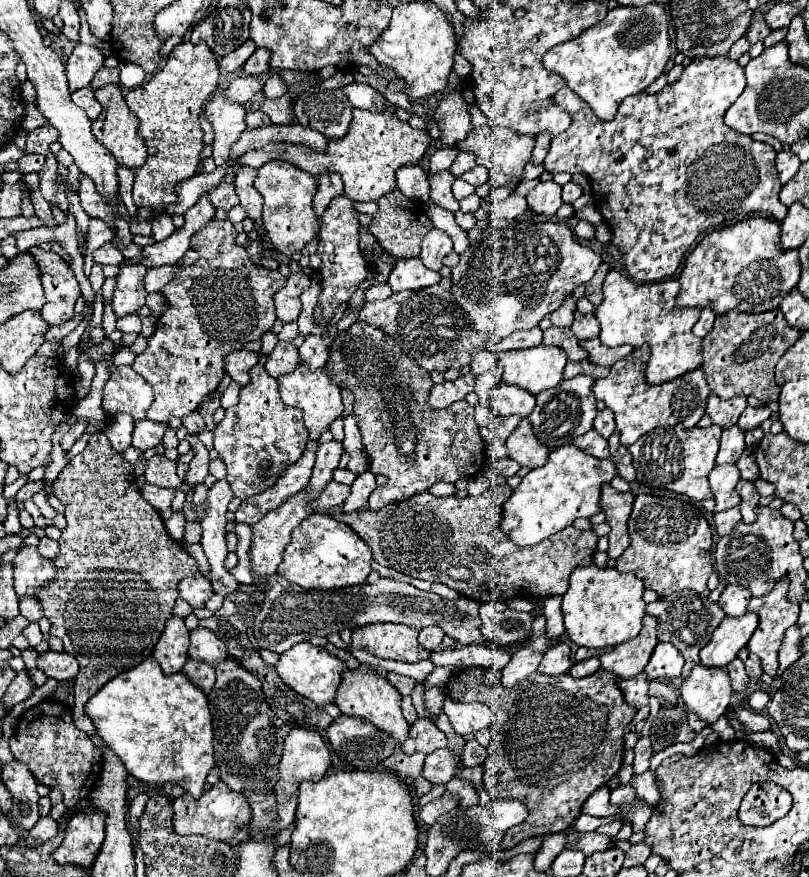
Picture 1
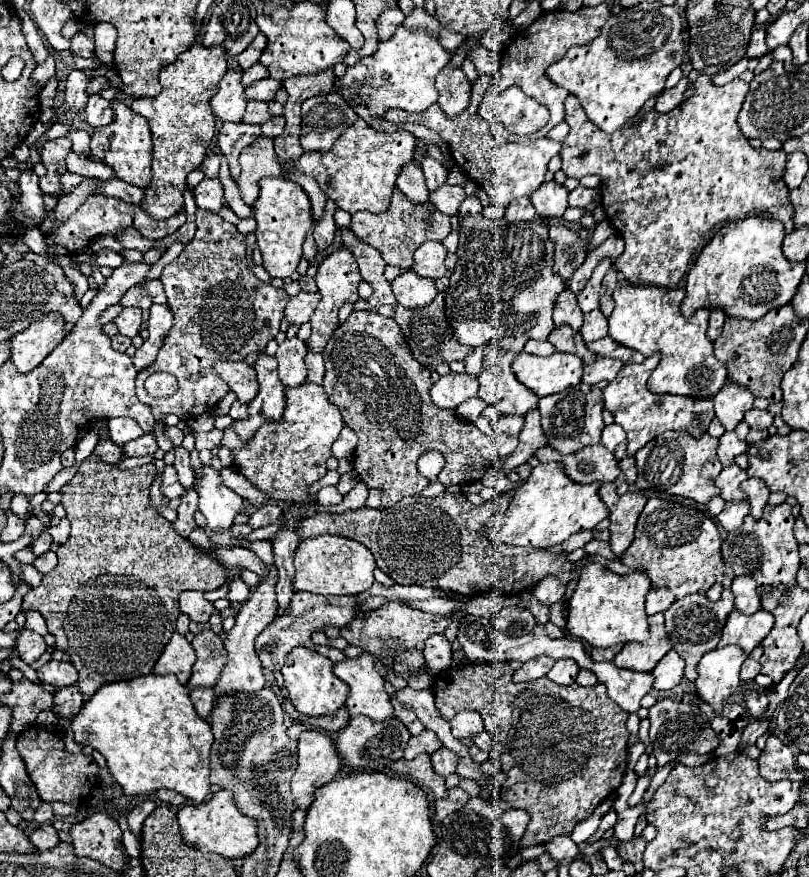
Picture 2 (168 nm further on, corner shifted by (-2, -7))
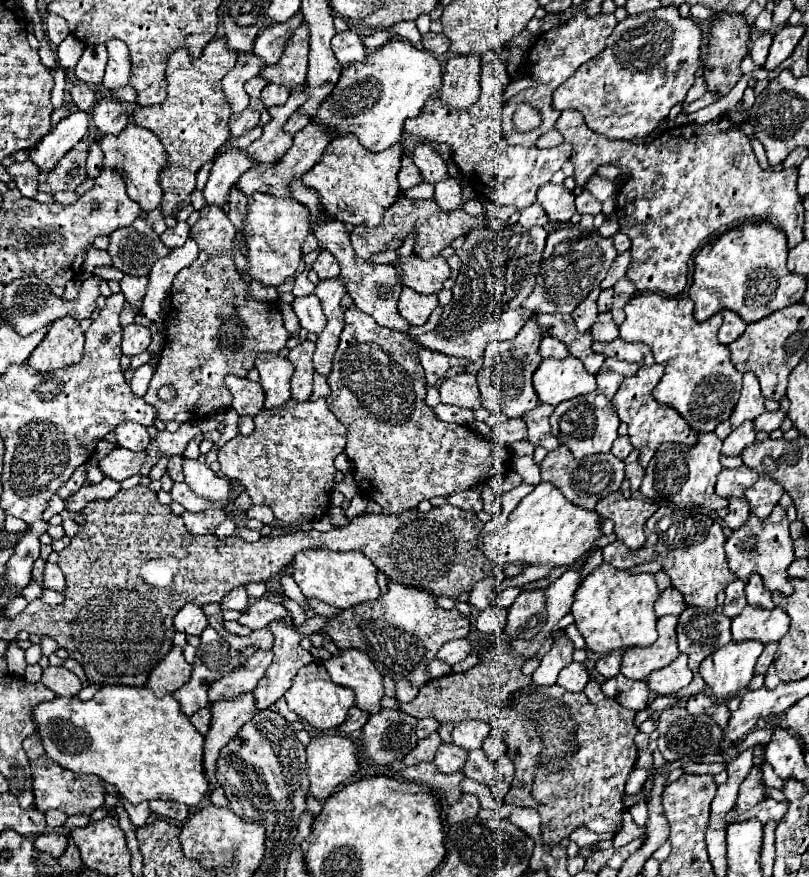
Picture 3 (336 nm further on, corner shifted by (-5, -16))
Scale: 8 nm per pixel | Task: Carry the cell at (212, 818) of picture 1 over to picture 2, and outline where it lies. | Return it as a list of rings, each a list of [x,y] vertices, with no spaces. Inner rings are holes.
[[[219,789],[215,795],[211,795],[199,805],[183,805],[177,813],[177,821],[181,827],[181,837],[189,847],[213,851],[225,859],[243,859],[253,853],[259,845],[257,821],[237,811],[233,803],[233,793],[227,789]]]

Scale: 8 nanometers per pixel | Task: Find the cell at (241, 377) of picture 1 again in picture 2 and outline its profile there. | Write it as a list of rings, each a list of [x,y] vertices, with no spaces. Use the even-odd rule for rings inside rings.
[[[217,361],[215,371],[221,375],[221,379],[229,385],[229,389],[237,395],[241,403],[251,403],[259,391],[255,369],[249,367],[245,361]]]

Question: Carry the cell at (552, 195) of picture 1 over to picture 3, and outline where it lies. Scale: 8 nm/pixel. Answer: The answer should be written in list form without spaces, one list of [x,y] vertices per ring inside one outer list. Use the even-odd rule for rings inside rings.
[[[544,184],[538,190],[538,202],[542,204],[542,208],[546,210],[546,214],[552,222],[568,222],[576,212],[574,194],[570,190],[566,190],[564,186]]]

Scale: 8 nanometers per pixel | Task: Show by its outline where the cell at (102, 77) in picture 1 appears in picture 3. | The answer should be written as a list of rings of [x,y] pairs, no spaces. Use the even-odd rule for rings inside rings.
[[[76,84],[76,86],[72,86],[70,94],[72,94],[74,104],[76,104],[80,110],[84,110],[84,112],[90,110],[90,108],[94,106],[94,102],[96,102],[96,92],[94,92],[88,84]]]

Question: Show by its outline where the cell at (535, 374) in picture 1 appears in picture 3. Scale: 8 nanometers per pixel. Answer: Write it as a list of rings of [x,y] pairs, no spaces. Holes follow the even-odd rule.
[[[572,356],[564,360],[542,360],[532,376],[532,382],[540,402],[552,406],[596,390],[594,376],[586,372],[584,364],[578,358]]]

